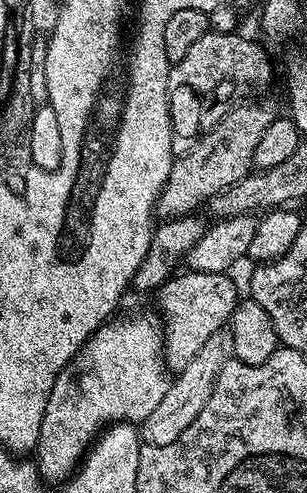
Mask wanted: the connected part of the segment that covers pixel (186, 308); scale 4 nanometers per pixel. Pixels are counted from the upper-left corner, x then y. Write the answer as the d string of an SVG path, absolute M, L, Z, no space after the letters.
M183 271L183 276L171 275L170 279L157 289L157 307L165 317L166 363L171 369L181 370L200 354L200 346L216 334L216 330L227 327L230 316L238 305L240 293L238 288L224 272L192 272Z

